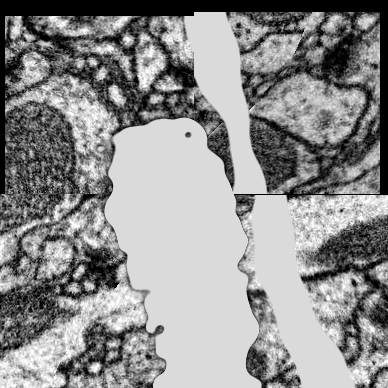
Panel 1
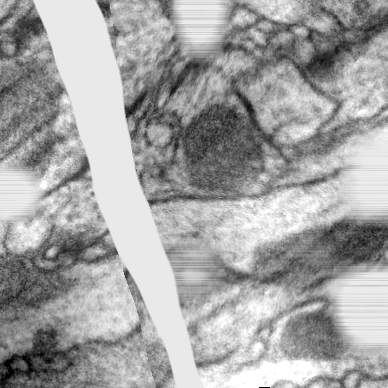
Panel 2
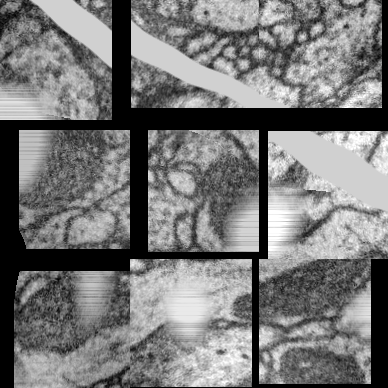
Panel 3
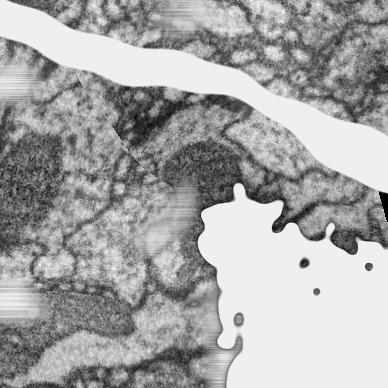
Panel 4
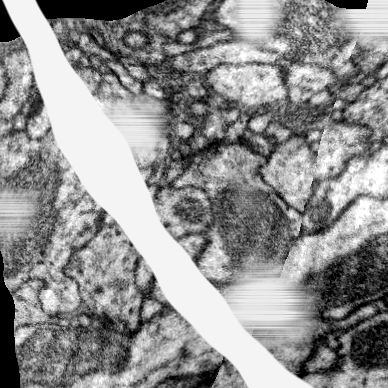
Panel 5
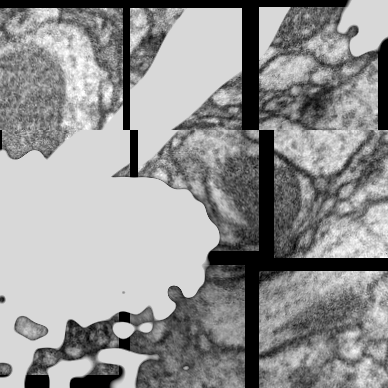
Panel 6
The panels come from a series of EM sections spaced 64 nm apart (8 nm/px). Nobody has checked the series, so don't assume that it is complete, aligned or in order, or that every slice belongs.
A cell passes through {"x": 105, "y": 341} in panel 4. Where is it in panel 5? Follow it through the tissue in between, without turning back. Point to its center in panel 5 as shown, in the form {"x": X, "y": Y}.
{"x": 58, "y": 377}

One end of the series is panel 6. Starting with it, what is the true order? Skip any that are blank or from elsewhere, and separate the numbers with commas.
6, 1, 2, 3, 5, 4

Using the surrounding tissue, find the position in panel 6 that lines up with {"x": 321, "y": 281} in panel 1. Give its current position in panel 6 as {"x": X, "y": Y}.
{"x": 271, "y": 359}

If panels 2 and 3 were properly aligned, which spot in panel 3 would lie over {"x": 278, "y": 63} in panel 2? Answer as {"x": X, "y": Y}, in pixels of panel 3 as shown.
{"x": 250, "y": 68}

